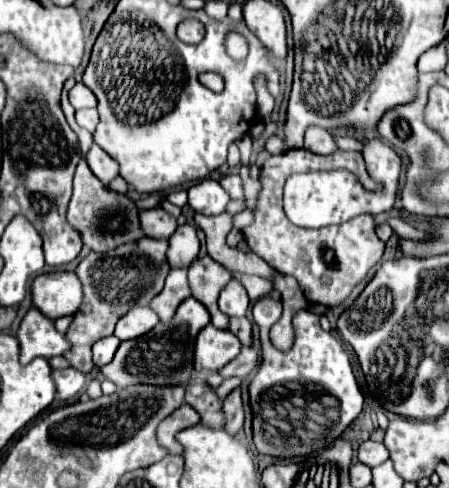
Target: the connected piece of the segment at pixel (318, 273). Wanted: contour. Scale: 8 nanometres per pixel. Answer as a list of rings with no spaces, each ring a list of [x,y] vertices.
[[[290,149],[282,155],[274,155],[266,159],[262,165],[262,193],[258,199],[254,223],[244,229],[244,239],[248,241],[250,249],[262,257],[268,265],[272,265],[282,275],[292,275],[300,289],[304,291],[306,299],[320,305],[336,307],[340,305],[352,289],[364,281],[368,271],[380,261],[384,253],[384,243],[374,233],[374,217],[364,213],[340,225],[328,225],[322,229],[302,229],[288,221],[282,209],[282,183],[292,173],[308,173],[308,171],[334,171],[334,169],[348,169],[358,177],[358,181],[376,191],[378,185],[368,177],[364,159],[360,153],[350,151],[336,151],[328,157],[310,153],[306,149]]]

